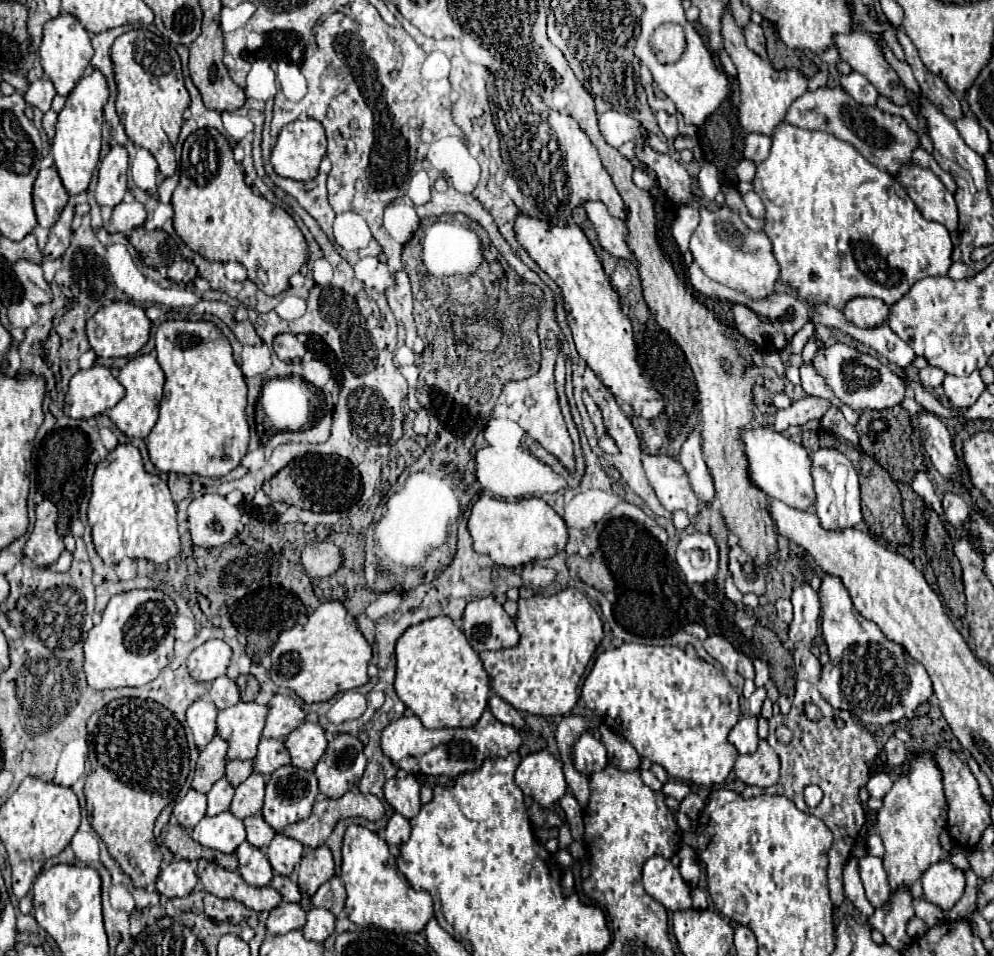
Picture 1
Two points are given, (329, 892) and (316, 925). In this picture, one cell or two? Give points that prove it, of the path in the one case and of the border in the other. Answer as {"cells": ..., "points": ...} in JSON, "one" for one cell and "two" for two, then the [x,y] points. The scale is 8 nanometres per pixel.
{"cells":"two","points":[[310,906],[317,908],[325,908],[325,910],[329,910],[329,912],[332,912],[336,917]]}

